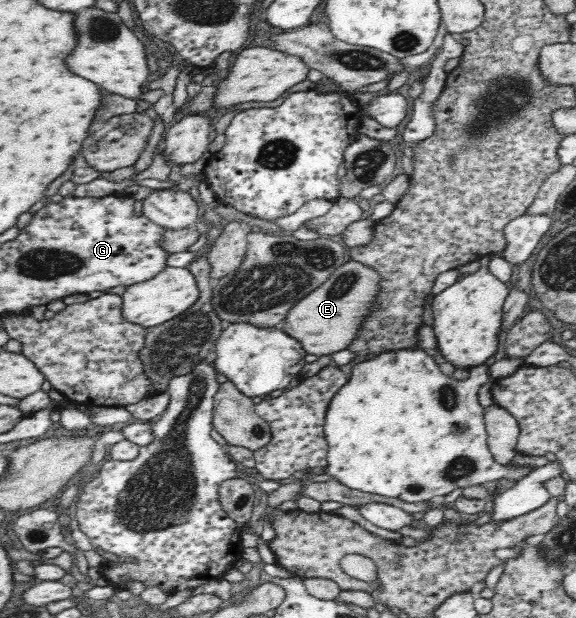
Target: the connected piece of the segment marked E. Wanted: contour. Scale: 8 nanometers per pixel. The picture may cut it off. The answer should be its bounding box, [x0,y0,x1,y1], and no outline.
[278,260,380,358]

